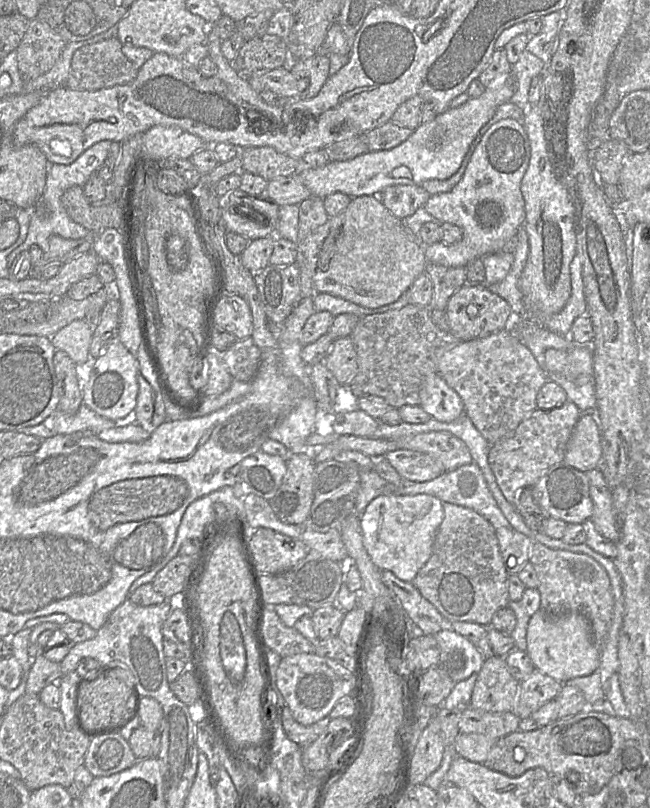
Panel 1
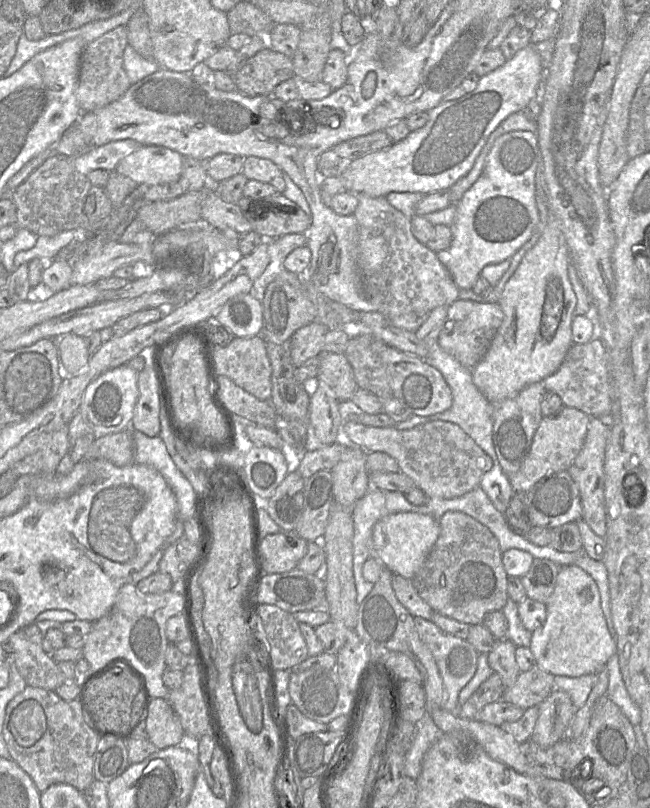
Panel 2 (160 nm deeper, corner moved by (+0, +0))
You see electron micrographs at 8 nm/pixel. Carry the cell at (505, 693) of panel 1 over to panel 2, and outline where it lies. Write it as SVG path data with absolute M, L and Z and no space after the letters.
M508 639L497 640L488 654L488 663L494 673L500 675L505 689L512 687L520 670L515 659L516 646Z

